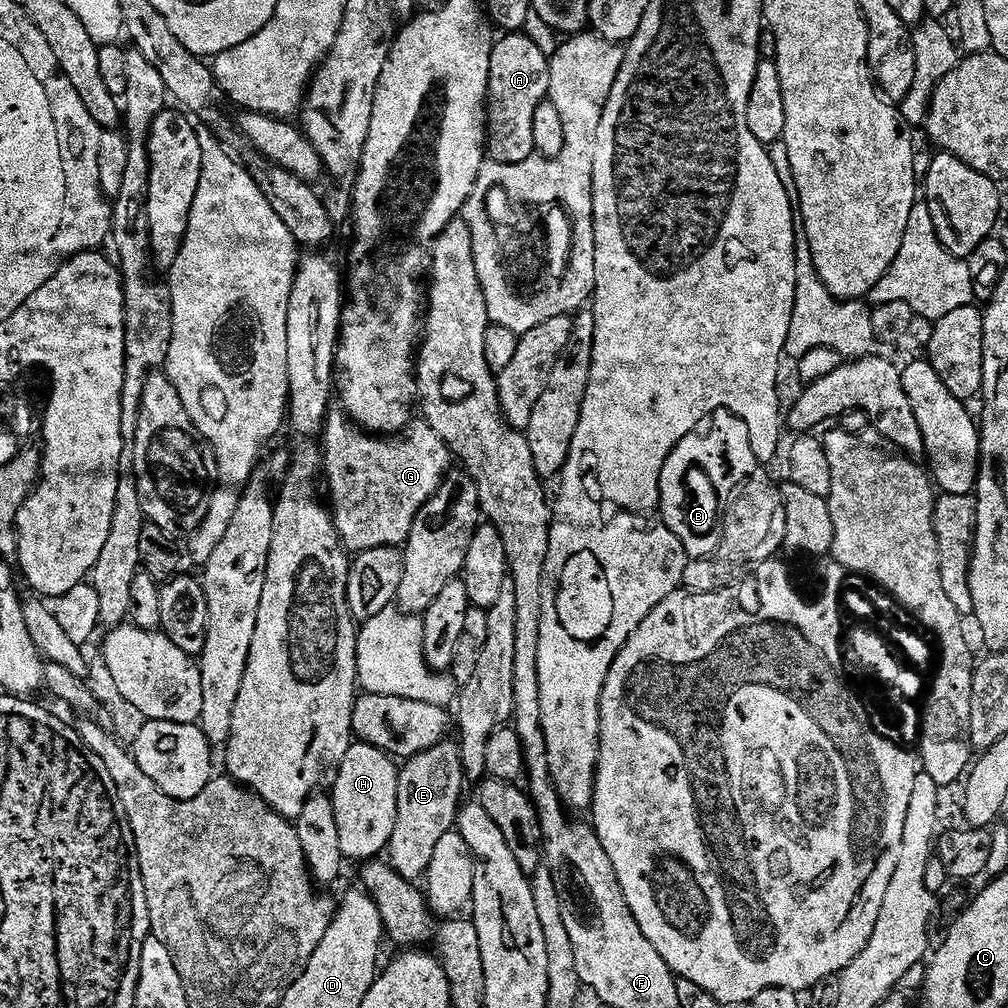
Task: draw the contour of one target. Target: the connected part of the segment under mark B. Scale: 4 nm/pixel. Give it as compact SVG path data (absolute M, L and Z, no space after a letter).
M724 408L712 412L666 458L660 475L660 506L667 510L663 517L664 525L679 538L684 544L684 549L689 561L700 562L711 557L719 549L720 539L724 537L724 511L722 506L728 506L729 500L714 500L712 488L706 480L706 476L698 468L712 468L714 464L720 466L718 458L726 458L728 466L740 468L740 478L751 481L758 471L758 465L754 458L754 450L750 442L750 430L742 418L738 418L733 412L727 412Z

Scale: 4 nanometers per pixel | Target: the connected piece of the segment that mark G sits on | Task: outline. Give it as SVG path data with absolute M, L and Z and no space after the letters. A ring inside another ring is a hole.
M343 410L329 411L322 429L322 472L326 480L328 476L332 519L349 553L407 544L416 516L453 467L454 457L442 438L427 422L419 423L399 438L385 438L369 434Z

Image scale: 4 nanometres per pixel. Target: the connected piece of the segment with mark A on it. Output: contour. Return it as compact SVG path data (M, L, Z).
M504 34L493 43L490 54L490 78L488 79L488 102L486 105L486 156L492 164L515 166L532 160L534 146L534 112L549 99L551 66L550 56L544 53L528 34Z

